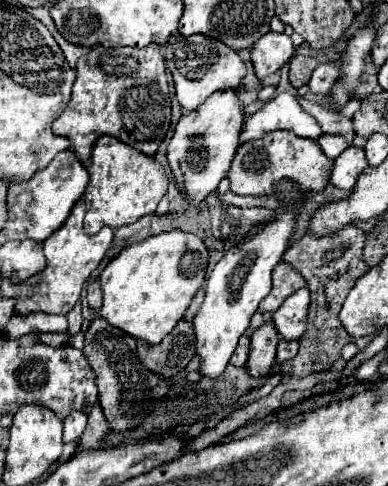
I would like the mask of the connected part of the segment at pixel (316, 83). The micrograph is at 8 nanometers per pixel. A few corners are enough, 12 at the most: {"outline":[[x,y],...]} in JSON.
{"outline":[[335,62],[317,66],[307,88],[313,94],[331,90],[339,76]]}

